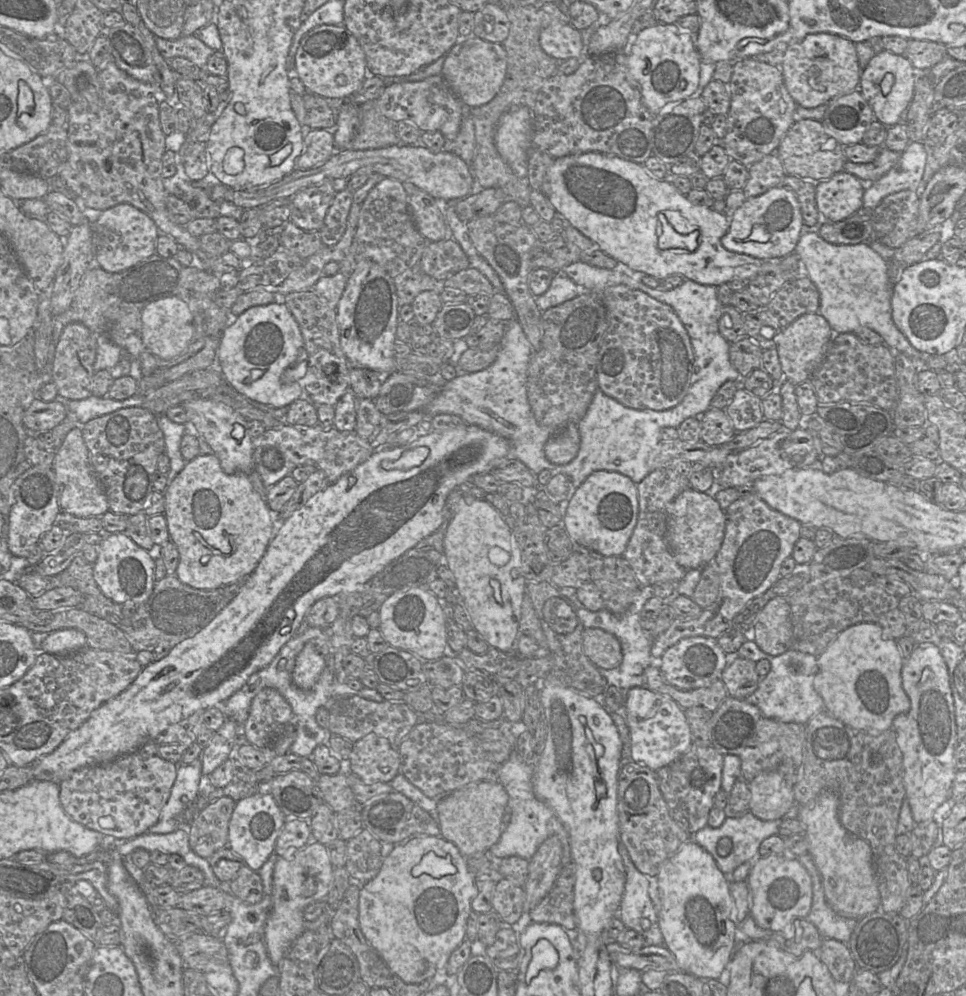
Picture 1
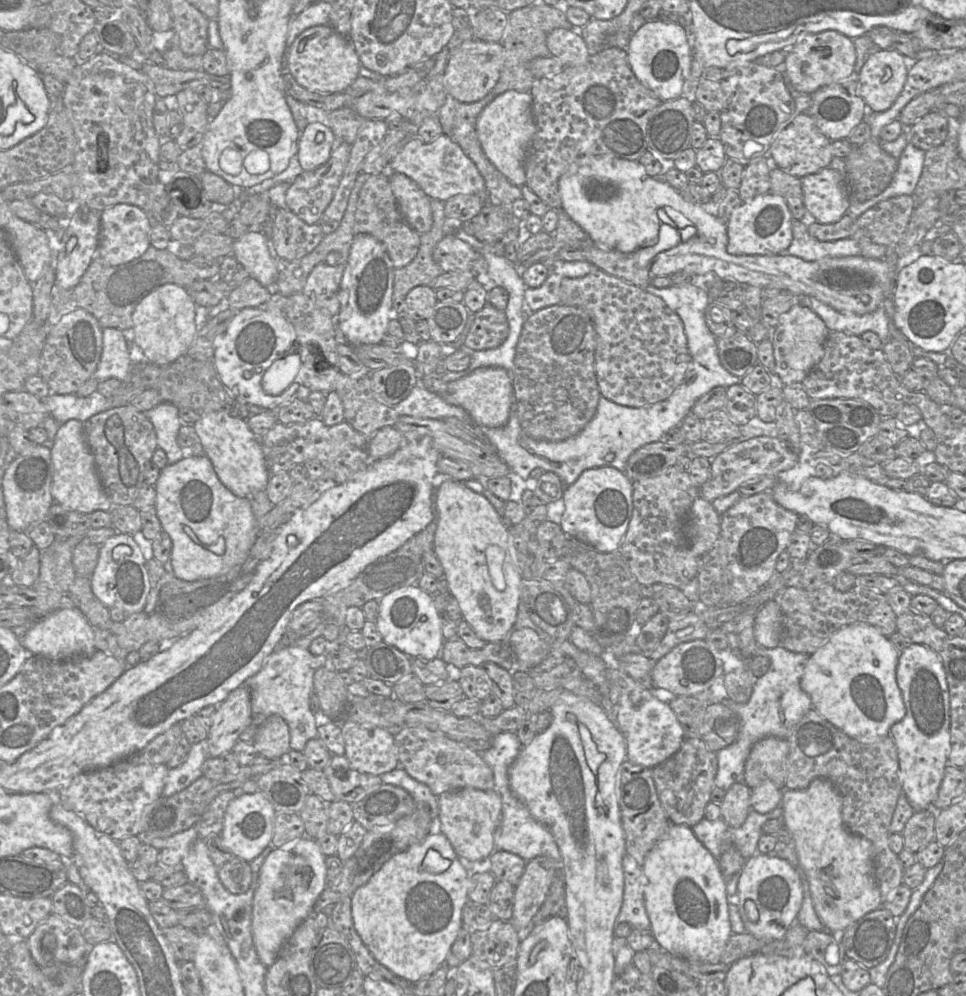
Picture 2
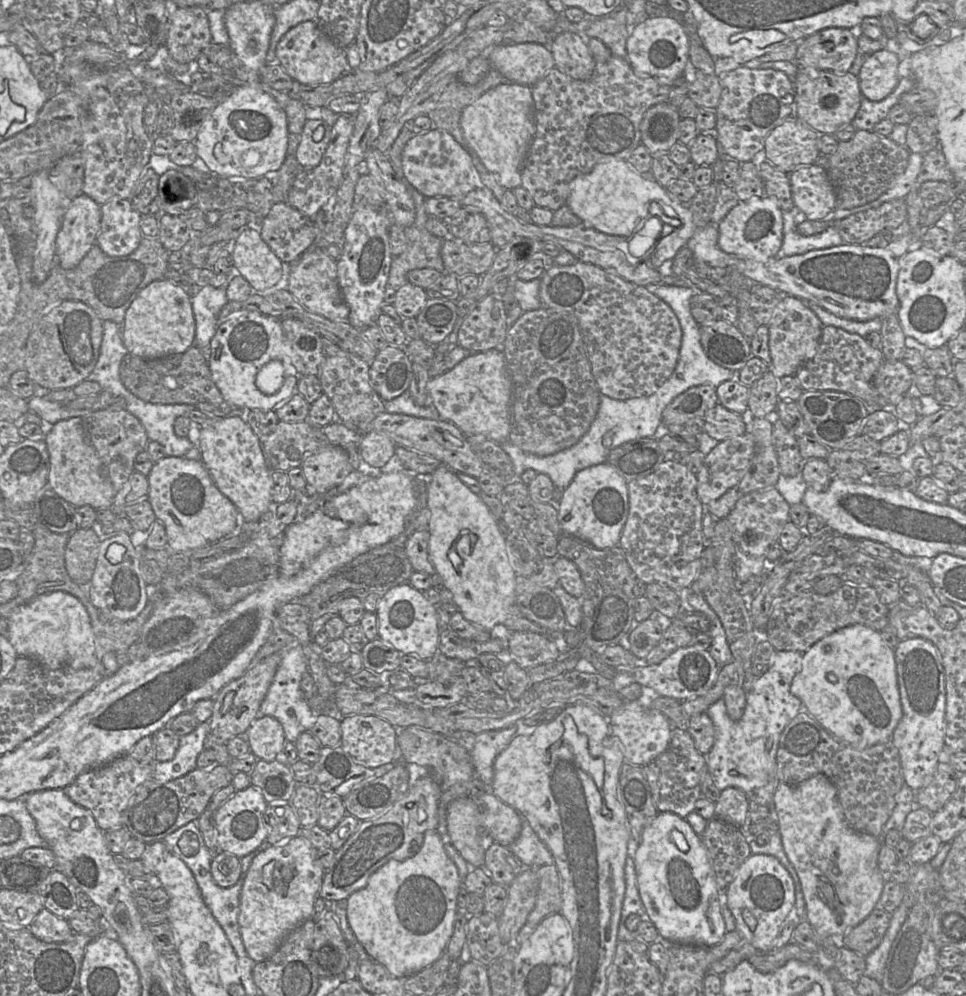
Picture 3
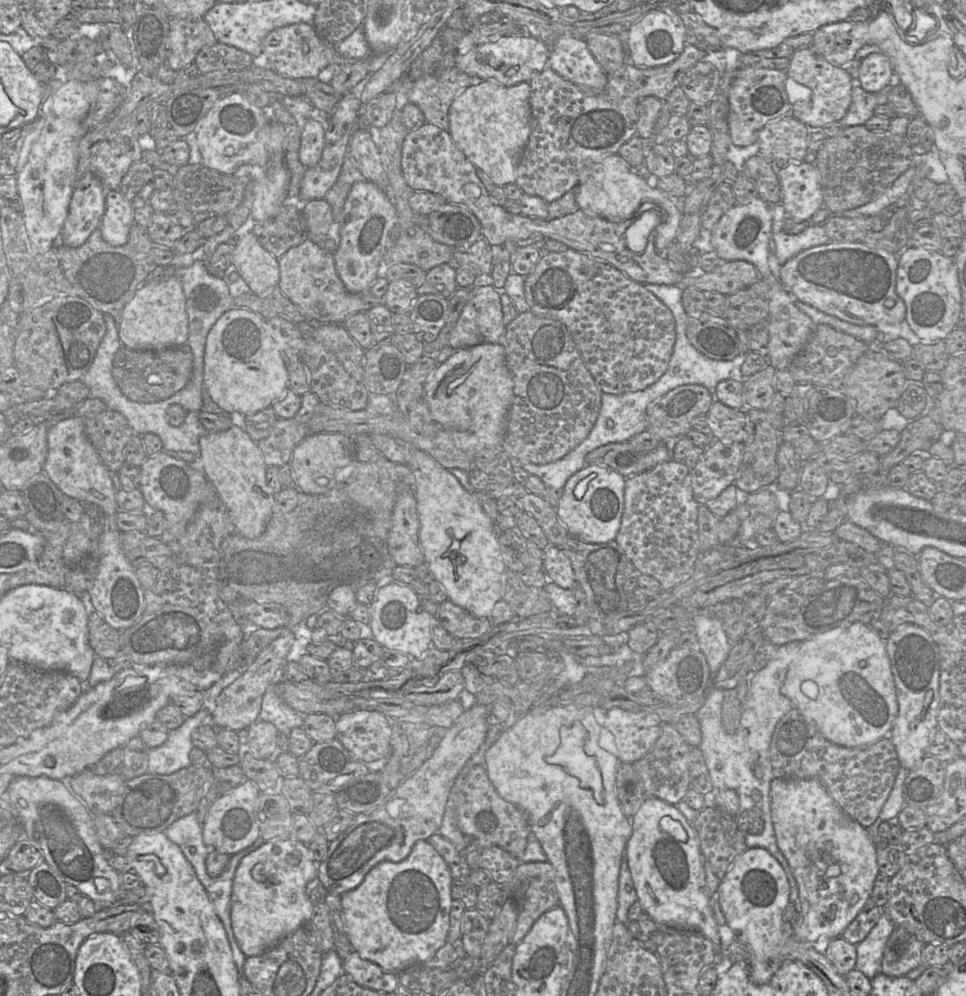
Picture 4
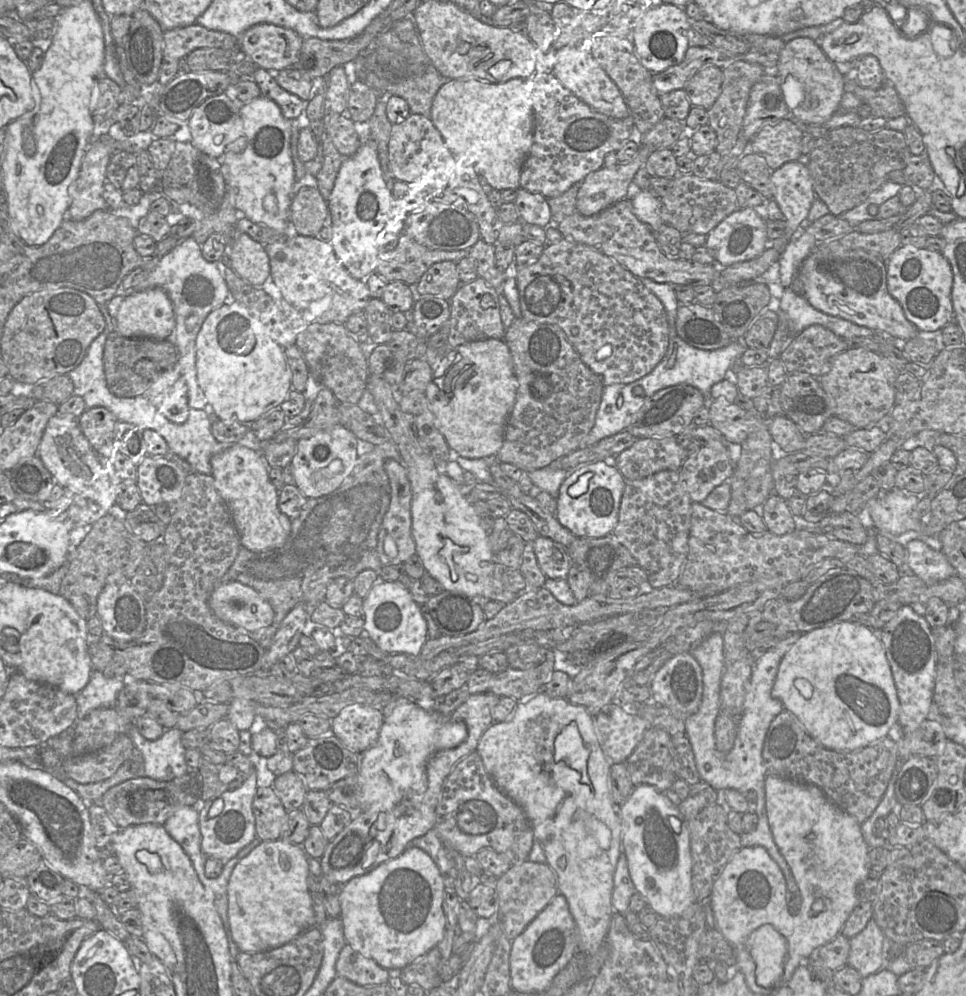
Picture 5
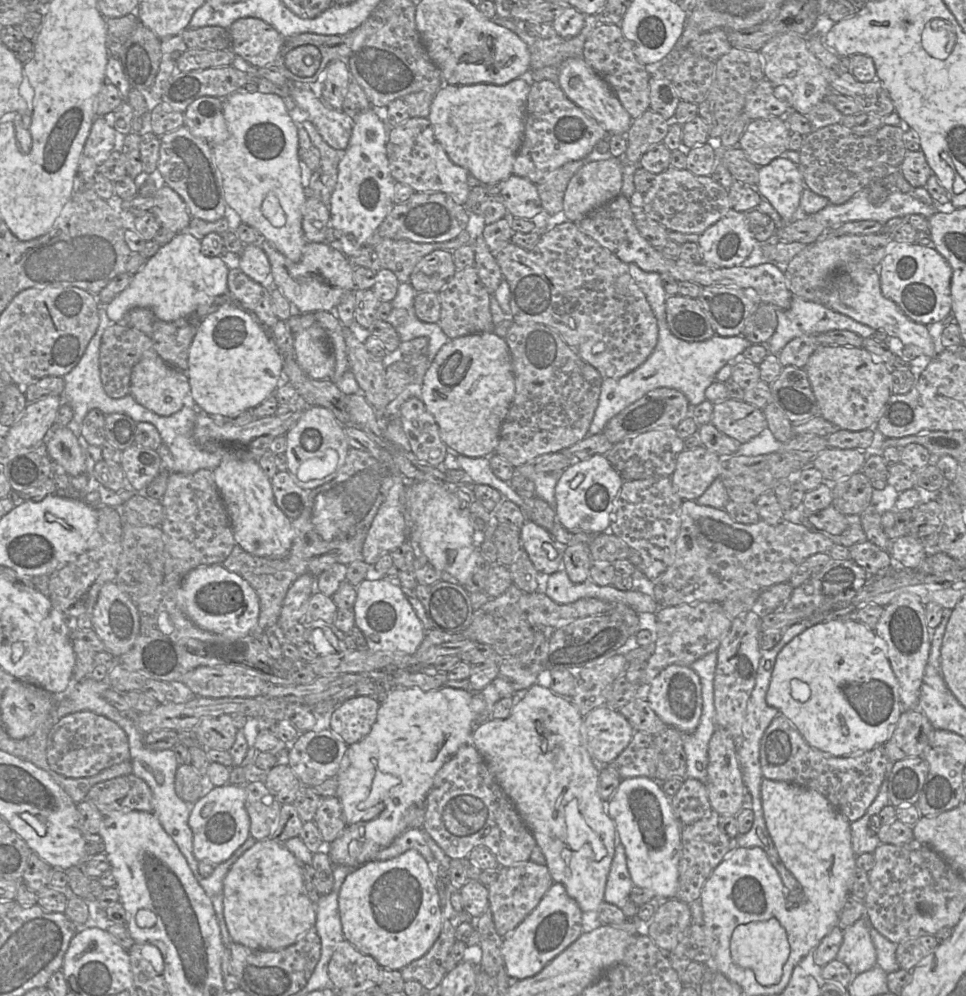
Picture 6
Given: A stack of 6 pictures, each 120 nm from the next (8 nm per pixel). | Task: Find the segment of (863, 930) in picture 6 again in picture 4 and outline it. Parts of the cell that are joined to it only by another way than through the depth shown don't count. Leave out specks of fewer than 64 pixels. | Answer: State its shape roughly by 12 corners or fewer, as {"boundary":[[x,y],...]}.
{"boundary":[[883,913],[855,945],[855,970],[869,980],[881,973],[895,928]]}

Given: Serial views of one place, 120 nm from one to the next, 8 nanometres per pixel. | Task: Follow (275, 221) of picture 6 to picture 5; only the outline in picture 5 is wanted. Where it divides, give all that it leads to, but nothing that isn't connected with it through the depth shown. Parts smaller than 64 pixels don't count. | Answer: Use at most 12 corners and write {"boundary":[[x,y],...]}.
{"boundary":[[243,105],[246,148],[218,159],[240,215],[292,233],[291,122]]}

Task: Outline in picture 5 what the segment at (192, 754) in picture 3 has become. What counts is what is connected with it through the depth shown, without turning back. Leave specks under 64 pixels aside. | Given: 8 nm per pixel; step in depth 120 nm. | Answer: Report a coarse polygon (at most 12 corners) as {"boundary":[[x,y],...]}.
{"boundary":[[182,732],[148,740],[127,734],[143,757],[144,776],[169,781],[187,772]]}

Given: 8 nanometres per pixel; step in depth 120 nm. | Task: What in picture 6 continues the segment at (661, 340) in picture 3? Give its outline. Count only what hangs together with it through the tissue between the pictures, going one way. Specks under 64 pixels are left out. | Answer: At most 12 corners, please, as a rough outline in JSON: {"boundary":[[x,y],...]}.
{"boundary":[[567,221],[494,257],[513,323],[602,378],[655,348],[628,265]]}

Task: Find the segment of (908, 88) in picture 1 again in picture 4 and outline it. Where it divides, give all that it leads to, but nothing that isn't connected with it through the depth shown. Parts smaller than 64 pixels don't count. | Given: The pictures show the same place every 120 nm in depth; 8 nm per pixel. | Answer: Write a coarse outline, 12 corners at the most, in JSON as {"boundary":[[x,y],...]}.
{"boundary":[[882,52],[861,59],[856,80],[870,93],[887,87],[892,64]]}

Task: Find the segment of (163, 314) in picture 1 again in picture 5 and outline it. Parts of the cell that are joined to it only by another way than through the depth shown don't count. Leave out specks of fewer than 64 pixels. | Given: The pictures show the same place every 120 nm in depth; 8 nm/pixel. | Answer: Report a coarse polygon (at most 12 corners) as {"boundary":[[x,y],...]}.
{"boundary":[[161,288],[128,295],[117,315],[127,338],[173,342]]}

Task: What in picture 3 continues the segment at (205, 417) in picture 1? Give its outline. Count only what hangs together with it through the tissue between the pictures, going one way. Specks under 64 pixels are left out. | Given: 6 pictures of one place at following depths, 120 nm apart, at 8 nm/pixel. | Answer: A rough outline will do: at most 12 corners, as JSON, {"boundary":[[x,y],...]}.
{"boundary":[[241,417],[200,425],[201,461],[246,522],[274,506],[260,439]]}

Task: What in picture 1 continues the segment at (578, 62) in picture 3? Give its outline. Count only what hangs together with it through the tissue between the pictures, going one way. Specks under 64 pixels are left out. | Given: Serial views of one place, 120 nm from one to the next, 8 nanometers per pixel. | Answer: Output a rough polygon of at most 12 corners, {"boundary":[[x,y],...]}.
{"boundary":[[551,24],[539,36],[556,59],[585,56],[581,32]]}

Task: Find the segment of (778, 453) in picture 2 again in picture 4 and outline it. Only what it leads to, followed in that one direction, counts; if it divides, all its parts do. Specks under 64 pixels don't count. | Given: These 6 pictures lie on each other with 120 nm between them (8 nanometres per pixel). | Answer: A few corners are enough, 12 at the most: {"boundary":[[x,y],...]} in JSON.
{"boundary":[[714,440],[690,470],[706,505],[734,484],[743,443]]}

